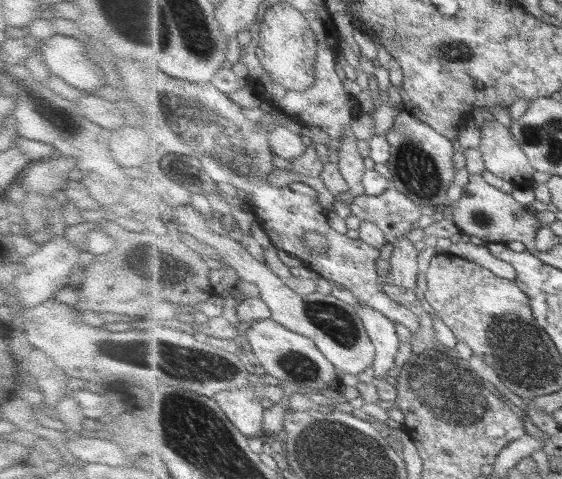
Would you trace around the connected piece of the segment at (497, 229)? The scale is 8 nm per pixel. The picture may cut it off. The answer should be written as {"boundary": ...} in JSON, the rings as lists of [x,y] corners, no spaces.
{"boundary":[[[472,175],[462,199],[450,203],[447,210],[463,233],[479,237],[486,243],[494,242],[503,245],[511,241],[522,241],[528,250],[535,251],[536,239],[540,229],[543,229],[543,224],[531,208],[520,203],[514,194],[490,185],[482,175]]]}

